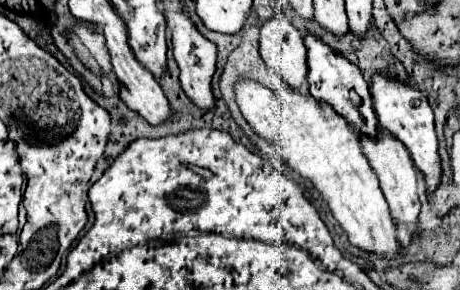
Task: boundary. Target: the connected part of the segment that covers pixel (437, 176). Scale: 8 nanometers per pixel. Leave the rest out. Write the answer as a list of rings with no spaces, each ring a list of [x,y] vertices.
[[[375,74],[371,78],[371,96],[373,96],[373,108],[377,112],[377,120],[383,130],[387,130],[391,136],[395,136],[409,152],[415,168],[423,174],[427,194],[433,194],[441,184],[441,156],[439,156],[439,140],[435,134],[433,124],[433,110],[423,100],[421,92],[415,84],[403,84],[399,80],[391,80],[387,76]]]

